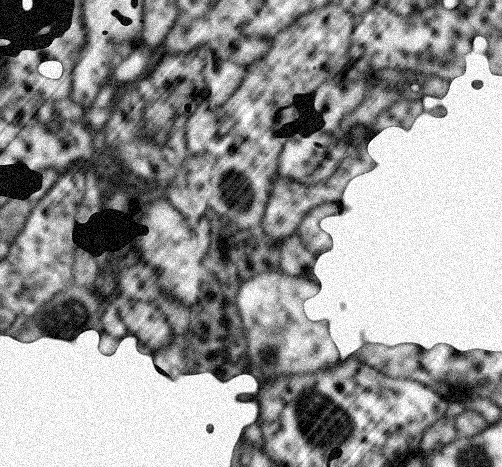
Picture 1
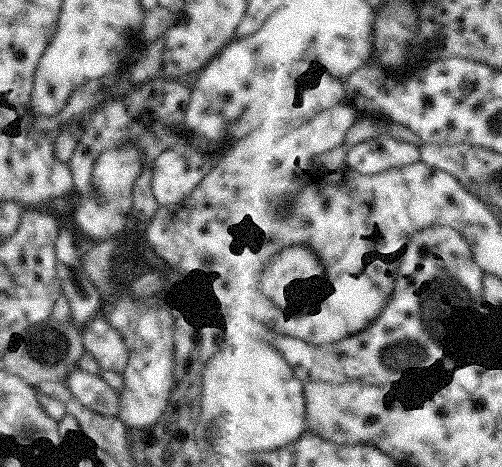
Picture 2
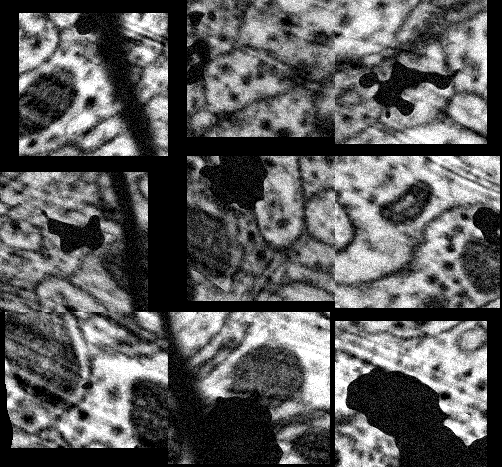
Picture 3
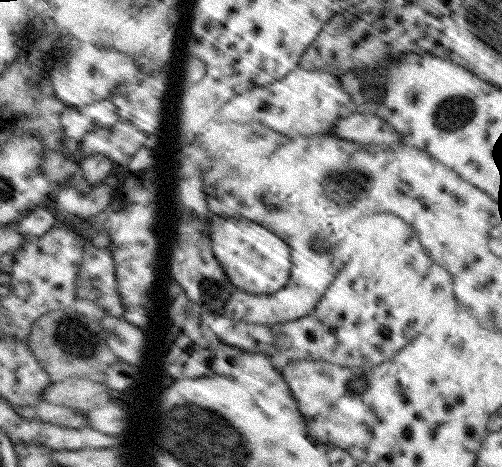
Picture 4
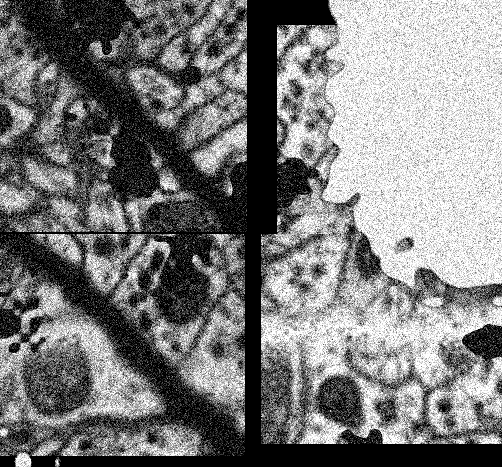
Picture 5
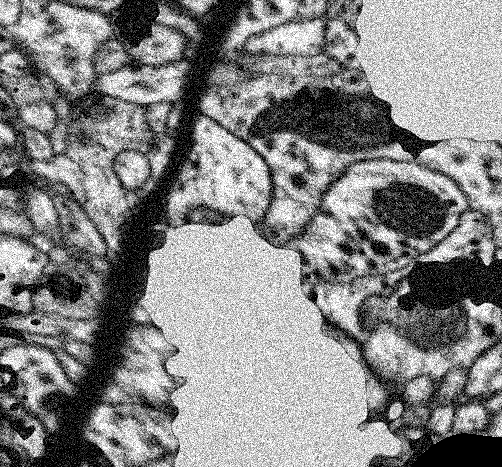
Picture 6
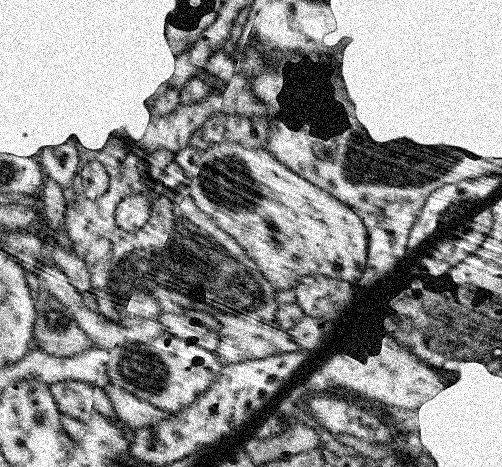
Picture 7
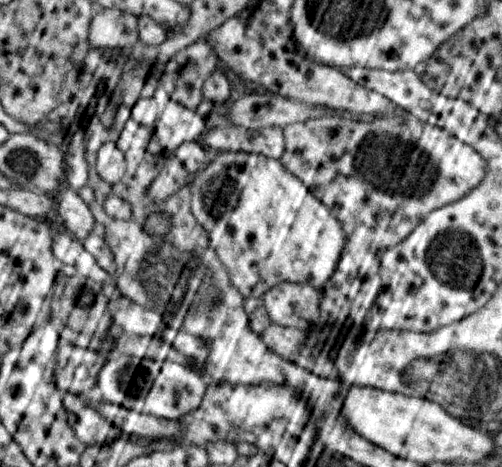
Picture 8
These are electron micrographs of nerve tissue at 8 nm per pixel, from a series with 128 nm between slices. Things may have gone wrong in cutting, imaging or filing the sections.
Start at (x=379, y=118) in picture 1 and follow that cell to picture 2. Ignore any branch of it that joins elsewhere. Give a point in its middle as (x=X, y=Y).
(x=380, y=153)

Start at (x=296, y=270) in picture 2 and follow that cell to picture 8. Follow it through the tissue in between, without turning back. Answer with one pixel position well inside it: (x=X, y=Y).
(x=267, y=229)

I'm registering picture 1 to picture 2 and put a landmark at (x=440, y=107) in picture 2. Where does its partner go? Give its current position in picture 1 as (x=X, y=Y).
(x=454, y=46)

